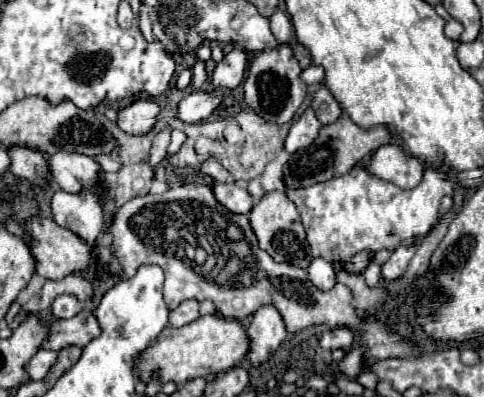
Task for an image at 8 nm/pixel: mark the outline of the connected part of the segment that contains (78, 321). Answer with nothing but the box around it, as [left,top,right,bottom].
[43,310,101,350]

